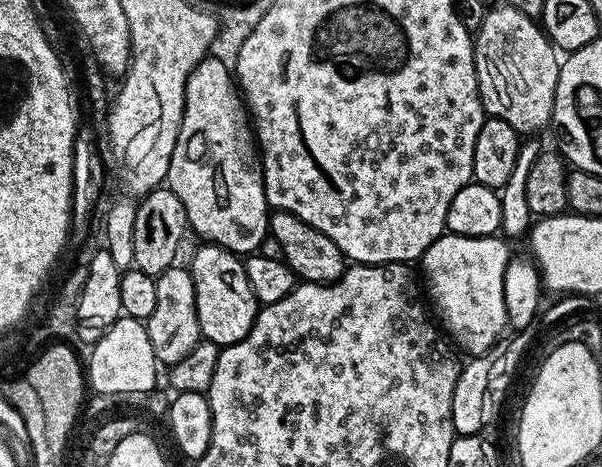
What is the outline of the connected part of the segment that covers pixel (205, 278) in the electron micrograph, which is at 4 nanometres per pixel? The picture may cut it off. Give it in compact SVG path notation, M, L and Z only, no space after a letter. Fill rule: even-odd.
M201 243L198 246L193 253L191 272L195 287L195 311L199 319L202 338L222 347L234 345L249 334L259 312L259 302L255 299L255 291L251 291L251 283L247 279L244 260L238 254L232 253L231 250L224 249L222 245Z

